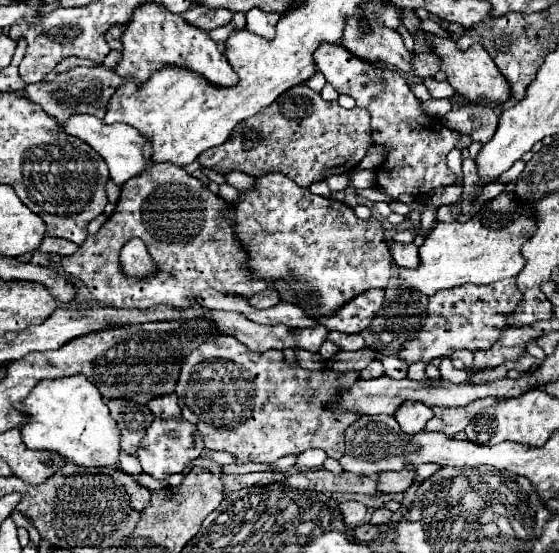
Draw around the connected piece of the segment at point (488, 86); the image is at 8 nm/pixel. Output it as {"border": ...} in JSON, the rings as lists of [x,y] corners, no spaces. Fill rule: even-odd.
{"border":[[[428,34],[426,36],[432,52],[440,58],[440,70],[446,74],[448,82],[452,84],[452,88],[466,96],[468,100],[476,100],[476,98],[484,98],[484,100],[492,100],[492,102],[498,102],[498,104],[504,104],[508,98],[510,98],[510,86],[506,82],[506,78],[496,70],[496,64],[492,62],[490,54],[480,46],[470,46],[468,50],[458,50],[456,42],[448,36],[448,38],[442,38],[442,36],[436,36],[436,34]]]}

